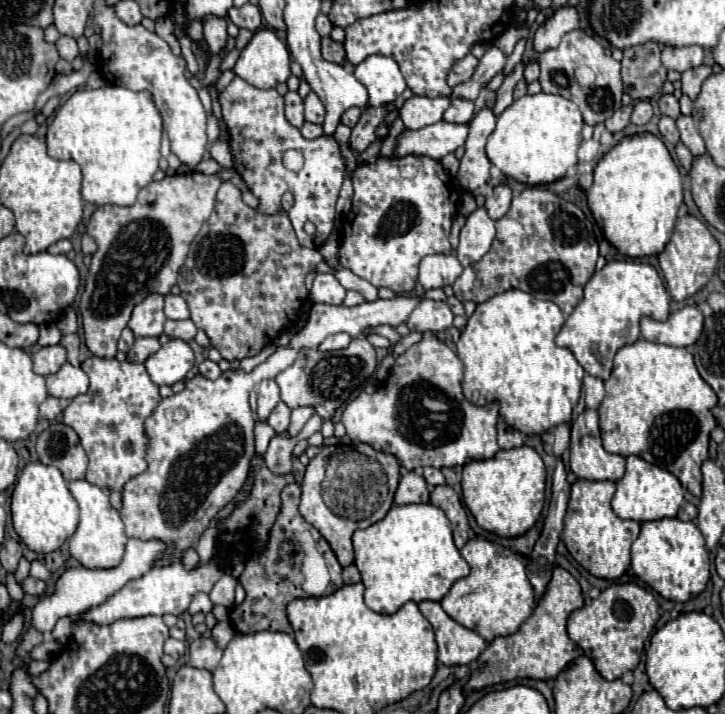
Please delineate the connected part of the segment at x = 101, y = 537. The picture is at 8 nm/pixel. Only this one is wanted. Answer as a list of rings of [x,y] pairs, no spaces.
[[[72,480],[70,494],[76,498],[76,502],[80,506],[80,524],[68,542],[70,554],[82,566],[90,566],[90,568],[116,566],[122,560],[126,534],[124,534],[124,524],[120,520],[120,514],[118,514],[118,510],[112,508],[108,494],[104,494],[102,488],[90,484],[88,480]]]

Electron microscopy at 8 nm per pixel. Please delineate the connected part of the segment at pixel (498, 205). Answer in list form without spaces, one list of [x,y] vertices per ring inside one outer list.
[[[500,184],[500,186],[494,186],[490,190],[490,194],[486,196],[486,212],[492,220],[498,220],[502,218],[508,208],[510,208],[510,200],[512,200],[512,192],[506,184]]]

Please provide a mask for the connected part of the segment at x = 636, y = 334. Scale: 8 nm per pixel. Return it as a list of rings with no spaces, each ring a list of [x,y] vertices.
[[[640,259],[614,260],[586,282],[584,298],[566,318],[560,336],[556,336],[556,344],[568,348],[590,376],[608,380],[616,352],[640,338],[640,320],[652,316],[664,322],[668,310],[670,296],[654,266]]]

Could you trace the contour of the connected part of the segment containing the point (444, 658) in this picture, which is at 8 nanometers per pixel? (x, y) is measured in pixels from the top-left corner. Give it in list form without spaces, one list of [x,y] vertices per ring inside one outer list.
[[[420,602],[420,612],[432,624],[436,644],[438,644],[438,662],[444,666],[470,664],[486,648],[486,640],[474,630],[468,630],[454,622],[438,602]]]

